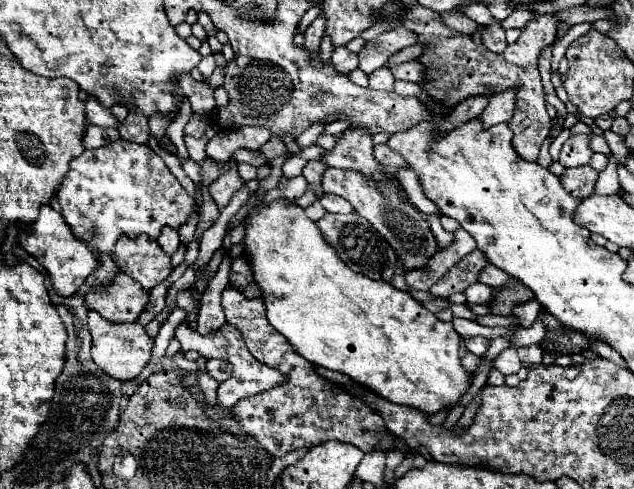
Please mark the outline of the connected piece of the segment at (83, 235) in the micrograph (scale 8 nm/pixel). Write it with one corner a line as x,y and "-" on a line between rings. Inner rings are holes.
126,139
74,157
60,183
58,199
62,215
76,237
92,251
108,255
122,233
128,237
146,233
150,239
158,239
164,225
180,227
192,215
196,205
154,149

